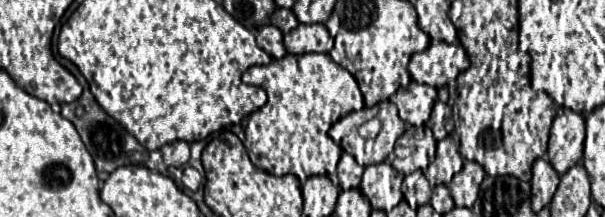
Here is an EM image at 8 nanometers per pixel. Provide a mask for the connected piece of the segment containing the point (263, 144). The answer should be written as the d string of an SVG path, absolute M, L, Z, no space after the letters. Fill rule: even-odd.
M286 54L280 60L272 60L268 66L248 68L242 80L246 84L256 84L264 88L268 94L268 102L258 112L248 117L245 127L246 140L243 143L252 164L274 176L294 174L298 176L301 184L310 176L329 175L336 171L343 150L329 137L328 130L336 120L344 118L354 110L364 108L364 98L358 88L358 82L346 68L336 64L328 54L302 54L302 56Z

